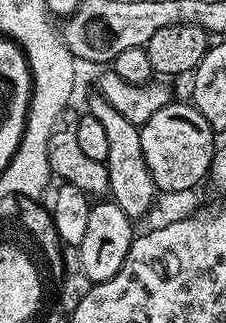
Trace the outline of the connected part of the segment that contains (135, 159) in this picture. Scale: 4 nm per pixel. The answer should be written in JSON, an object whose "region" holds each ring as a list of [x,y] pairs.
{"region":[[[92,94],[88,100],[87,111],[103,126],[110,151],[104,159],[108,167],[108,192],[112,203],[116,204],[133,222],[139,221],[152,208],[158,197],[156,183],[150,178],[150,170],[146,166],[146,158],[142,158],[142,138],[140,129],[134,122],[126,122],[110,102],[106,102],[98,94]]]}

